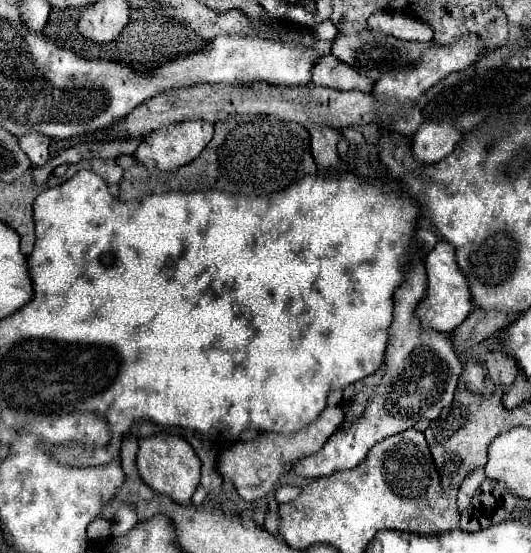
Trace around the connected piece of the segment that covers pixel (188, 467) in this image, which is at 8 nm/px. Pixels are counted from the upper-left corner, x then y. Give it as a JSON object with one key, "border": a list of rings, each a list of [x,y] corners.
{"border":[[[158,433],[146,439],[140,439],[140,449],[138,449],[138,471],[140,477],[144,479],[146,485],[150,485],[154,491],[172,497],[178,503],[188,505],[192,493],[200,485],[200,461],[192,461],[190,455],[196,455],[194,449],[186,439],[174,439],[178,435],[170,433]]]}

